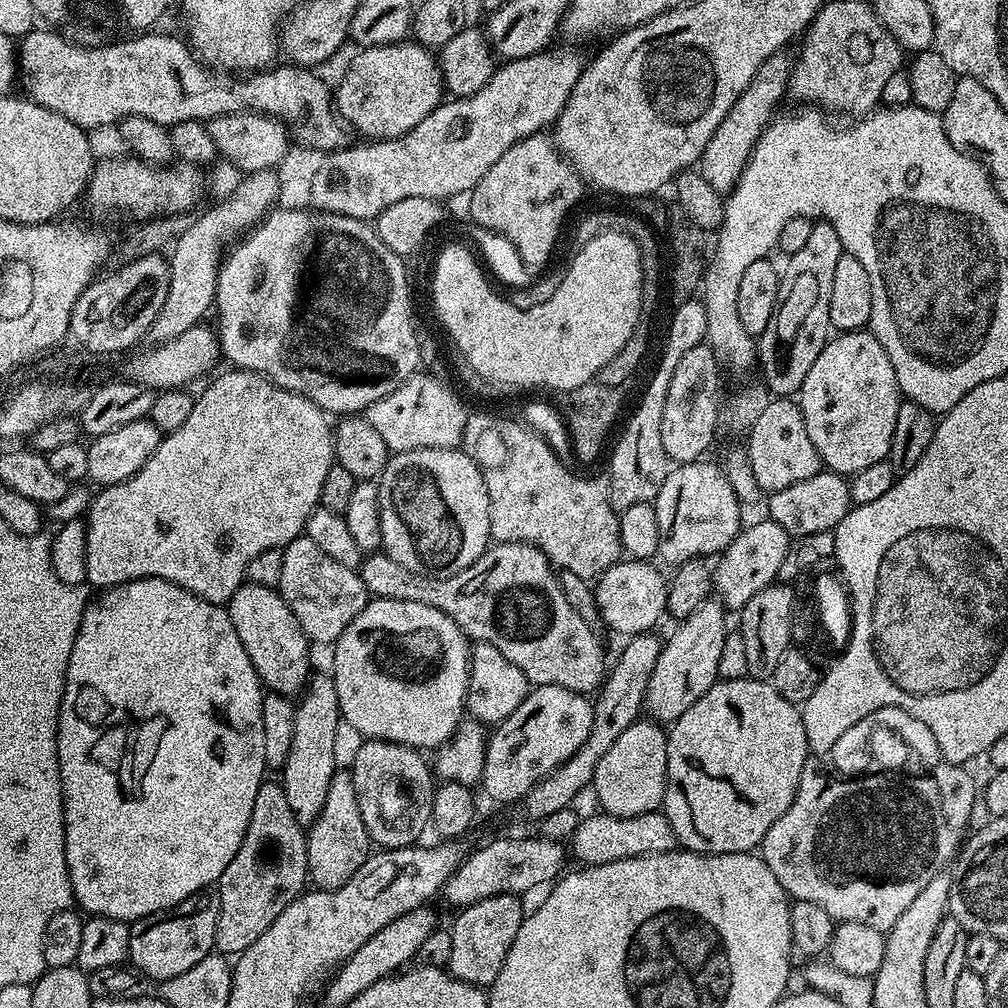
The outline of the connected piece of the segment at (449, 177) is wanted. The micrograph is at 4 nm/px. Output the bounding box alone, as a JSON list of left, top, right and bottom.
[312,47,586,222]

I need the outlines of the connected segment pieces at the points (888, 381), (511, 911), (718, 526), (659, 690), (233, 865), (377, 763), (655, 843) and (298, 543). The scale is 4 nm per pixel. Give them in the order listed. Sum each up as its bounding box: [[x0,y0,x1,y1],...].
[[798,330,901,474],[447,894,526,986],[655,464,740,566],[644,598,726,725],[215,782,308,954],[350,739,434,850],[570,811,677,866],[278,534,370,645]]

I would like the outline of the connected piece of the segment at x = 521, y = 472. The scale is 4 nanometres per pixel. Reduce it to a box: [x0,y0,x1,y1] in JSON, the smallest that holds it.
[462,412,621,582]

